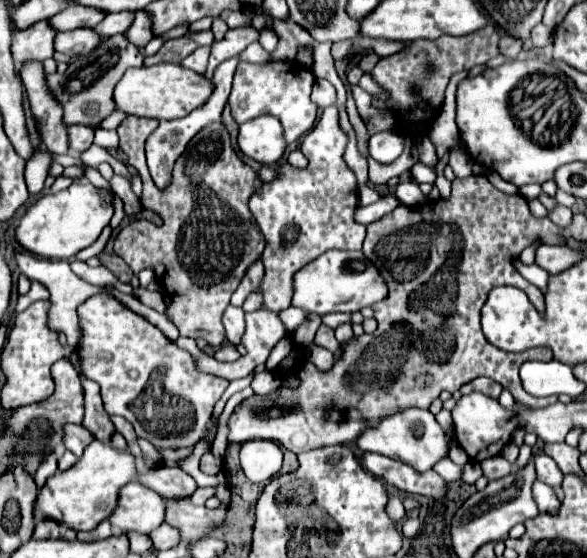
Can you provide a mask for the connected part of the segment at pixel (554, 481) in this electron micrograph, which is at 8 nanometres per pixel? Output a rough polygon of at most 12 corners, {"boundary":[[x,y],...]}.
{"boundary":[[543,452],[533,454],[537,478],[563,498],[563,474]]}

